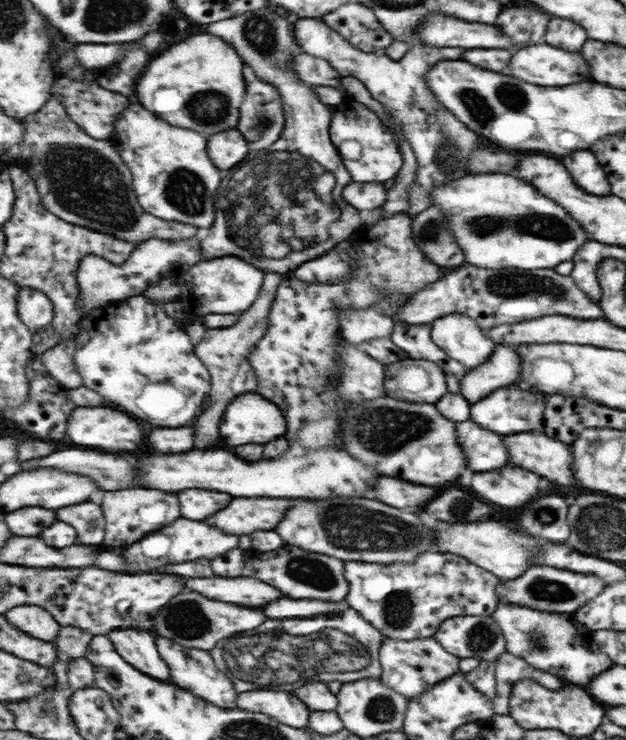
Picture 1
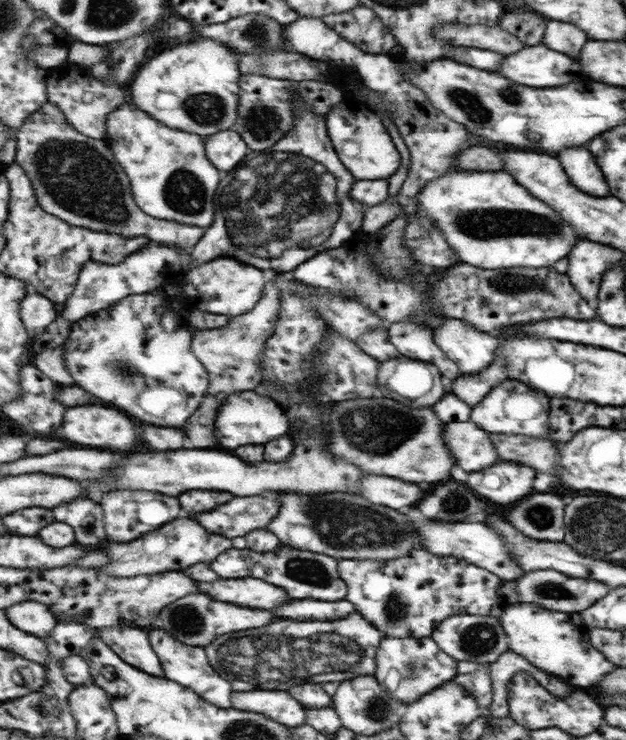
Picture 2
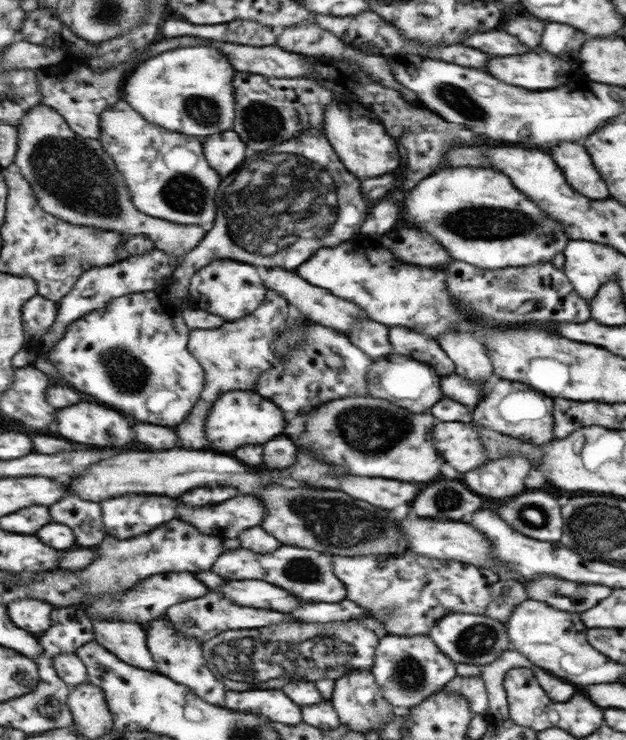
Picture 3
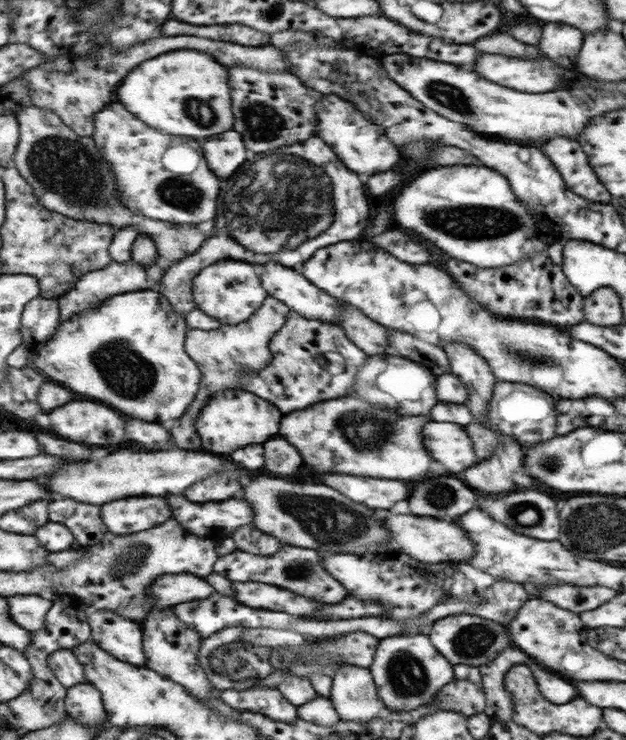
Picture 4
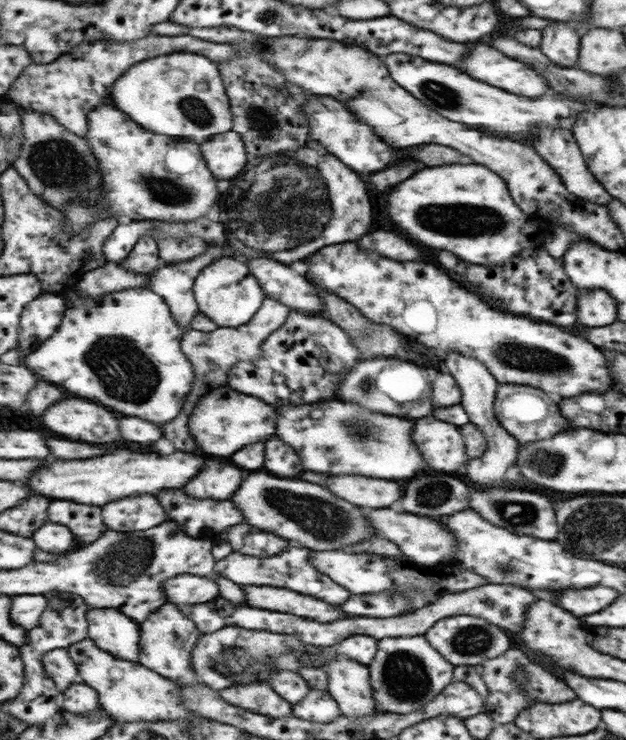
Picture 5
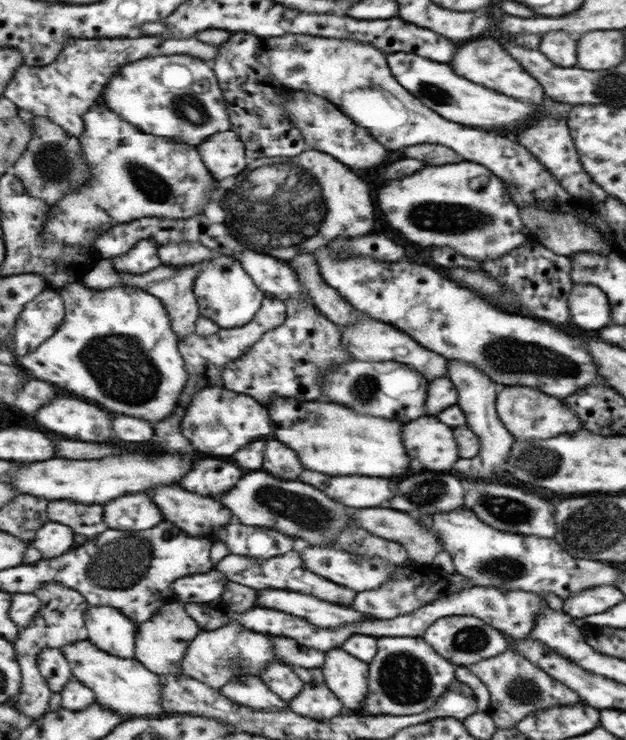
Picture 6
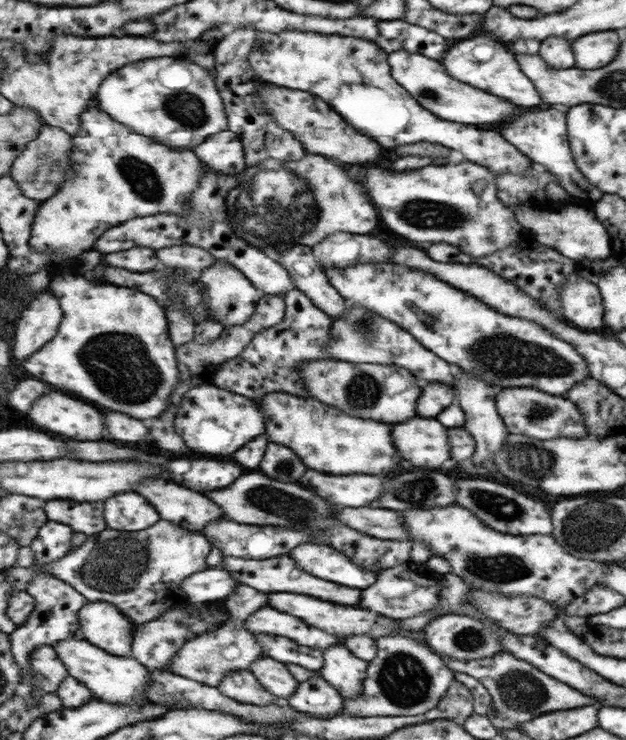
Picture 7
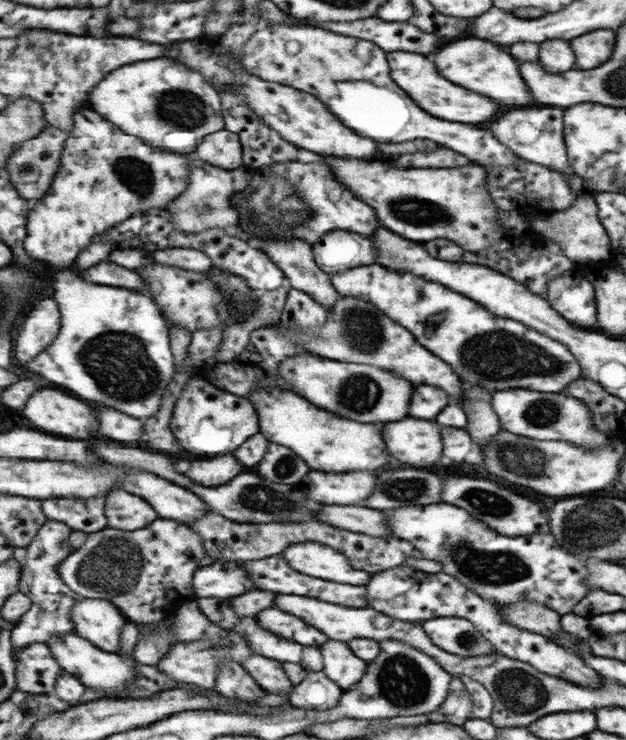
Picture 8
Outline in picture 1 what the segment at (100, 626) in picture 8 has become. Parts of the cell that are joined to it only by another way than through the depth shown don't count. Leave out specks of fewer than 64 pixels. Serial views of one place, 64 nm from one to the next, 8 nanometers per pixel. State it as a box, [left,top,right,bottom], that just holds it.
[108,629,173,683]

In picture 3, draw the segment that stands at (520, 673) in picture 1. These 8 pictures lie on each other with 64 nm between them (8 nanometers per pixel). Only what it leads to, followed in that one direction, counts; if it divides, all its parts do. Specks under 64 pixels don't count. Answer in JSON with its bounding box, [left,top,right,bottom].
[480,648,575,720]

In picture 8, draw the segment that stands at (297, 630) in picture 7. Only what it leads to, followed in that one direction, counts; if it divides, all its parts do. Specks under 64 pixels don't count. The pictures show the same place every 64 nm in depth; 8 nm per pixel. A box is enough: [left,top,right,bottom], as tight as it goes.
[259,608,327,646]

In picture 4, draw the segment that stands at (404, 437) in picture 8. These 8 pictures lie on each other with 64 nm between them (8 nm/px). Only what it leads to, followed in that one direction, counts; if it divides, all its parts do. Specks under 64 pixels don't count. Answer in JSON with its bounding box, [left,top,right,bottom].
[421,420,477,472]

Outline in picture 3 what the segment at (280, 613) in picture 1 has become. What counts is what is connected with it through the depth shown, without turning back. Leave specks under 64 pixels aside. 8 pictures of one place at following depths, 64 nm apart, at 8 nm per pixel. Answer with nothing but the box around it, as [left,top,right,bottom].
[291,600,367,622]

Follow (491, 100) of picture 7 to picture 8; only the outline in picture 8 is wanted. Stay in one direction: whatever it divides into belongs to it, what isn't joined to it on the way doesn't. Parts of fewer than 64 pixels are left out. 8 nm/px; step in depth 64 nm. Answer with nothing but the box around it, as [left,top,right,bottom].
[390,52,501,124]

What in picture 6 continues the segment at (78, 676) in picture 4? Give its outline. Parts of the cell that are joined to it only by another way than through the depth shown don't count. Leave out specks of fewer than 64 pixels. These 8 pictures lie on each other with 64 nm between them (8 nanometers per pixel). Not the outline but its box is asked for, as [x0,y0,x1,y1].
[38,648,75,693]

